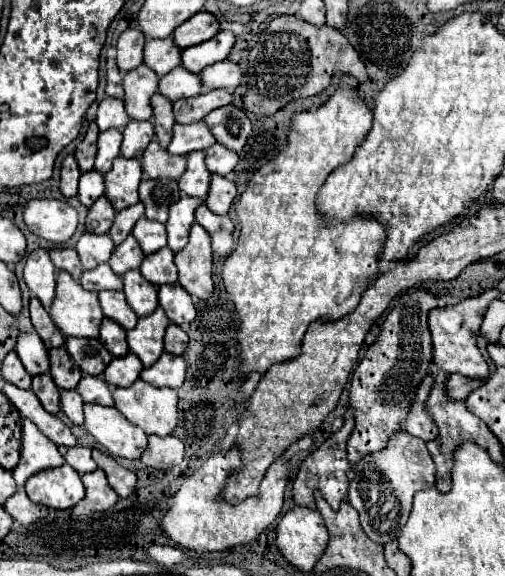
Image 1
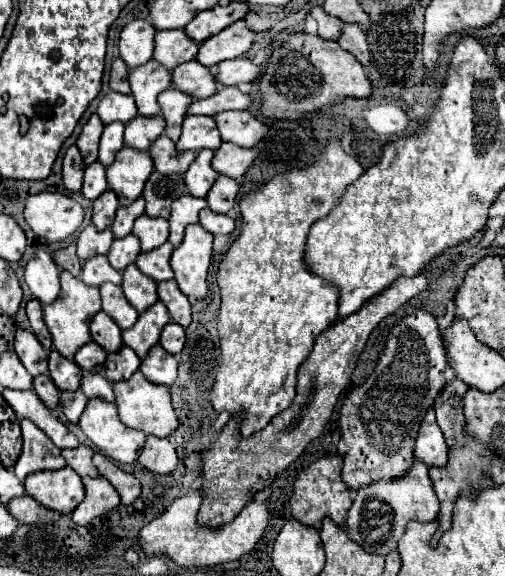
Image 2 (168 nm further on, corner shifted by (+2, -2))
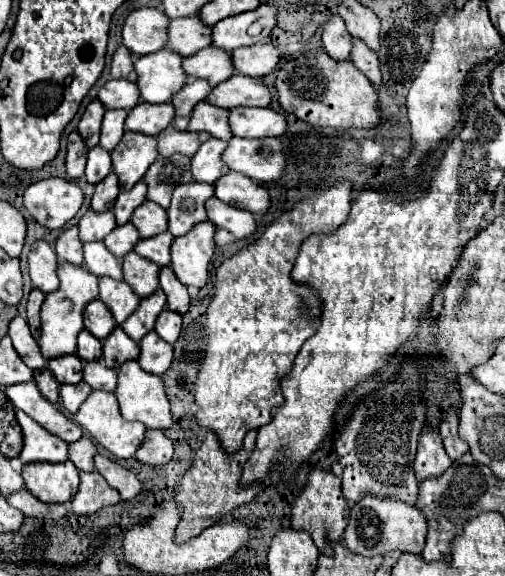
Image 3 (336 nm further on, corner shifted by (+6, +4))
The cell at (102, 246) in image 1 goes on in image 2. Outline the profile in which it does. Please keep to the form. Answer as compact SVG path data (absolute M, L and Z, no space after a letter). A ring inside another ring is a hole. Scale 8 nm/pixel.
M92 223L78 235L78 255L82 261L94 257L94 255L106 255L110 245L114 241L114 235L110 229L98 231Z

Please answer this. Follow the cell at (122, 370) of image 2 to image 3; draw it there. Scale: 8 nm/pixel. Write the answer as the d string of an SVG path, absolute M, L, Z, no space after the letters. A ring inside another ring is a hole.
M116 327L110 337L106 337L102 341L104 345L104 363L110 367L110 369L120 369L120 365L124 361L130 361L130 359L136 359L140 355L140 347L138 343L132 343L130 337L120 329Z

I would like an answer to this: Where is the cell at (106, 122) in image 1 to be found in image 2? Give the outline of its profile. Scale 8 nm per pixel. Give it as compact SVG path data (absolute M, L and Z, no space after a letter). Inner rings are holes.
M110 91L106 97L102 97L96 113L100 115L104 125L108 125L112 121L128 123L130 119L134 119L138 115L132 95L122 95L122 93L116 93L116 91Z

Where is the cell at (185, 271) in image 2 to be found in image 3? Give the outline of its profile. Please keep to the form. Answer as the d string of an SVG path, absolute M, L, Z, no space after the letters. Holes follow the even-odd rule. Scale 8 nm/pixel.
M202 221L198 225L194 225L190 229L190 233L186 233L182 237L176 237L172 241L170 264L174 269L174 273L176 273L176 277L180 279L180 283L184 283L186 287L194 285L194 287L202 289L206 285L206 281L208 281L208 263L214 255L214 231L216 231L216 227L210 221Z

